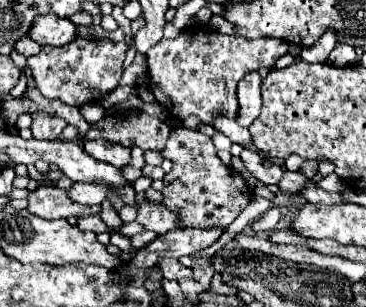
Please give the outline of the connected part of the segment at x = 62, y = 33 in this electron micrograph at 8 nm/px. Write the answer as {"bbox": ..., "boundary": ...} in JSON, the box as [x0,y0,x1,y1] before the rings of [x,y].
{"bbox":[30,16,76,46],"boundary":[[[38,16],[38,24],[30,30],[30,38],[40,46],[66,46],[76,38],[76,26],[70,20],[58,20],[58,16]]]}

